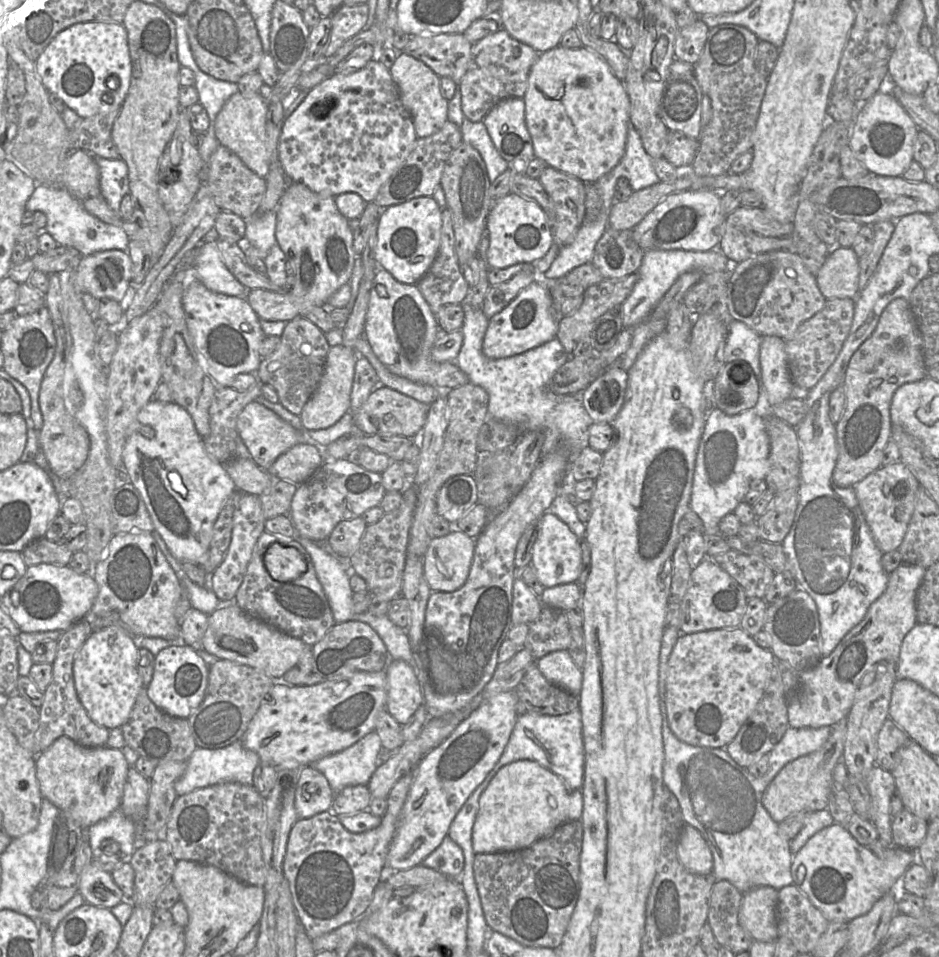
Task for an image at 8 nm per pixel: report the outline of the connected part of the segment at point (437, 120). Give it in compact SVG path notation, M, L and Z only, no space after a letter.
M398 52L389 73L398 89L401 103L409 111L418 138L425 138L439 131L447 121L448 100L440 87L440 77L420 60Z

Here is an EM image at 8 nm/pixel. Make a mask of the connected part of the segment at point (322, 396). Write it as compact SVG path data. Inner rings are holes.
M342 344L329 348L319 385L303 407L299 416L303 428L308 431L326 429L334 425L349 411L356 361L357 353L353 348L346 347Z

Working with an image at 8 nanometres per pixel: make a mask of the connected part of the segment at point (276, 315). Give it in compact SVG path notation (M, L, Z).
M292 182L280 198L276 210L276 241L288 260L293 261L295 269L295 284L285 293L254 288L248 290L246 299L260 319L268 321L289 322L300 316L300 312L312 306L322 307L328 298L342 285L349 283L355 253L353 250L353 231L348 225L348 219L338 210L335 197L316 193L300 182Z

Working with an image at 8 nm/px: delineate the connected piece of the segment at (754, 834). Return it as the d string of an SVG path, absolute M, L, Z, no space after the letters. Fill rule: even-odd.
M664 627L659 653L659 705L662 717L662 737L664 746L663 781L664 785L677 797L681 806L685 824L697 828L707 841L713 855L712 873L716 880L727 880L741 893L759 887L771 886L777 891L793 884L791 873L794 855L807 841L820 830L832 825L835 821L827 809L807 813L804 825L795 838L786 840L779 834L776 823L763 805L763 795L770 782L789 762L820 749L828 740L831 726L819 728L788 727L778 744L769 752L768 770L762 777L753 776L745 767L738 765L727 753L725 748L705 748L693 746L679 740L671 731L666 707L666 678L668 661L671 652L681 635L680 629Z

